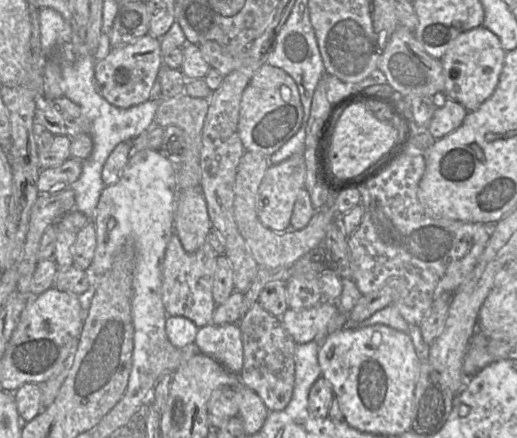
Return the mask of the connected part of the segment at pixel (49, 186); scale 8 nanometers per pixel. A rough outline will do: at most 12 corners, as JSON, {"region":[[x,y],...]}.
{"region":[[69,158],[42,169],[39,193],[71,187],[82,173],[83,159]]}

